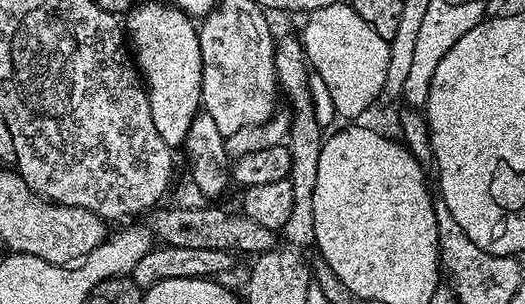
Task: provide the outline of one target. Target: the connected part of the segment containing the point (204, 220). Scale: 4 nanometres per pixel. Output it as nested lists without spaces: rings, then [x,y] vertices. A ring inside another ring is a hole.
[[[203,204],[201,208],[157,208],[150,211],[145,218],[145,224],[150,228],[152,235],[164,245],[179,248],[209,248],[210,250],[231,250],[253,252],[260,255],[278,245],[279,238],[276,231],[264,228],[249,220],[247,215],[237,212],[231,214],[221,208]],[[211,206],[211,207],[209,207]]]

